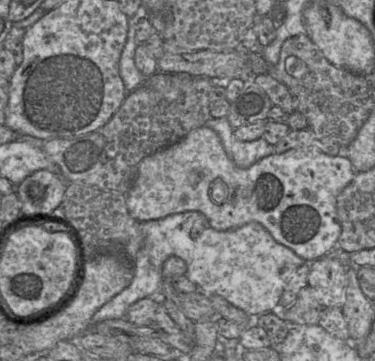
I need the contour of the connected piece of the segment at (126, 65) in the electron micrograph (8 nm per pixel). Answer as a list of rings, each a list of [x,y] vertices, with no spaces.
[[[132,17],[129,19],[127,42],[119,61],[119,72],[127,93],[136,90],[146,79],[146,77],[136,68],[134,61],[135,50],[139,44],[136,40],[137,18],[138,17]]]

